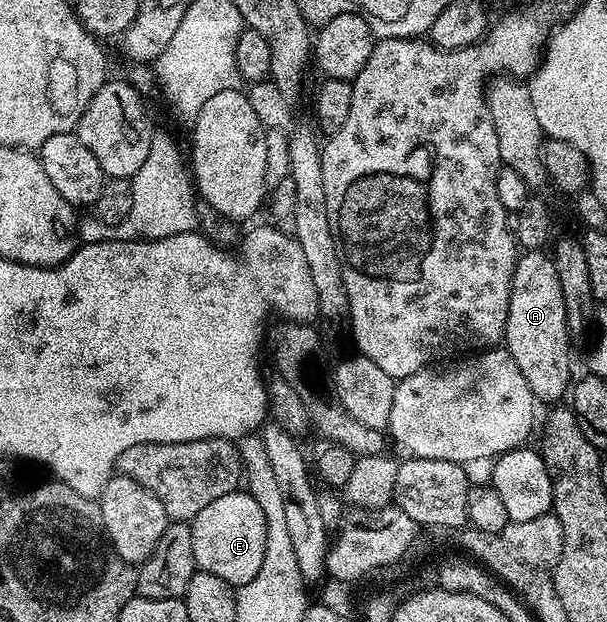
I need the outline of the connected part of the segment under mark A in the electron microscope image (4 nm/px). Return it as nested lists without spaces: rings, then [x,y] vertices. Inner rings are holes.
[[[525,251],[517,258],[517,266],[515,267],[515,275],[513,276],[513,282],[511,283],[511,303],[509,304],[509,310],[507,311],[507,327],[505,328],[505,340],[503,342],[504,348],[509,350],[511,359],[515,359],[516,365],[519,367],[519,371],[523,375],[523,379],[527,379],[527,387],[531,387],[534,398],[538,402],[541,401],[553,401],[549,403],[557,403],[561,396],[568,394],[571,389],[571,382],[574,380],[575,372],[573,373],[573,365],[569,362],[569,344],[571,344],[571,338],[569,336],[569,328],[567,327],[567,311],[565,310],[565,304],[563,303],[563,287],[559,287],[559,271],[555,271],[555,263],[552,256],[545,251]]]

